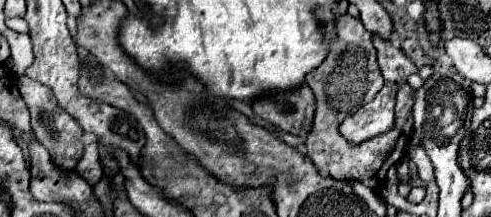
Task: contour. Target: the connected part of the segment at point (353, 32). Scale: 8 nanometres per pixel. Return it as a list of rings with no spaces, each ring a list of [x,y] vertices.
[[[337,16],[335,18],[335,36],[333,46],[323,60],[321,66],[311,70],[305,78],[309,88],[315,94],[317,108],[313,126],[307,134],[307,156],[313,160],[317,170],[325,176],[337,178],[337,180],[357,180],[367,182],[371,178],[377,178],[377,184],[385,180],[385,168],[393,164],[393,150],[395,142],[399,140],[405,122],[411,114],[411,86],[409,82],[403,82],[403,86],[397,92],[397,108],[395,108],[395,124],[389,132],[381,136],[373,136],[361,144],[351,144],[341,132],[339,126],[345,118],[355,114],[363,104],[371,102],[377,92],[383,86],[383,76],[377,66],[377,52],[371,42],[371,34],[363,28],[359,18],[353,16]]]

